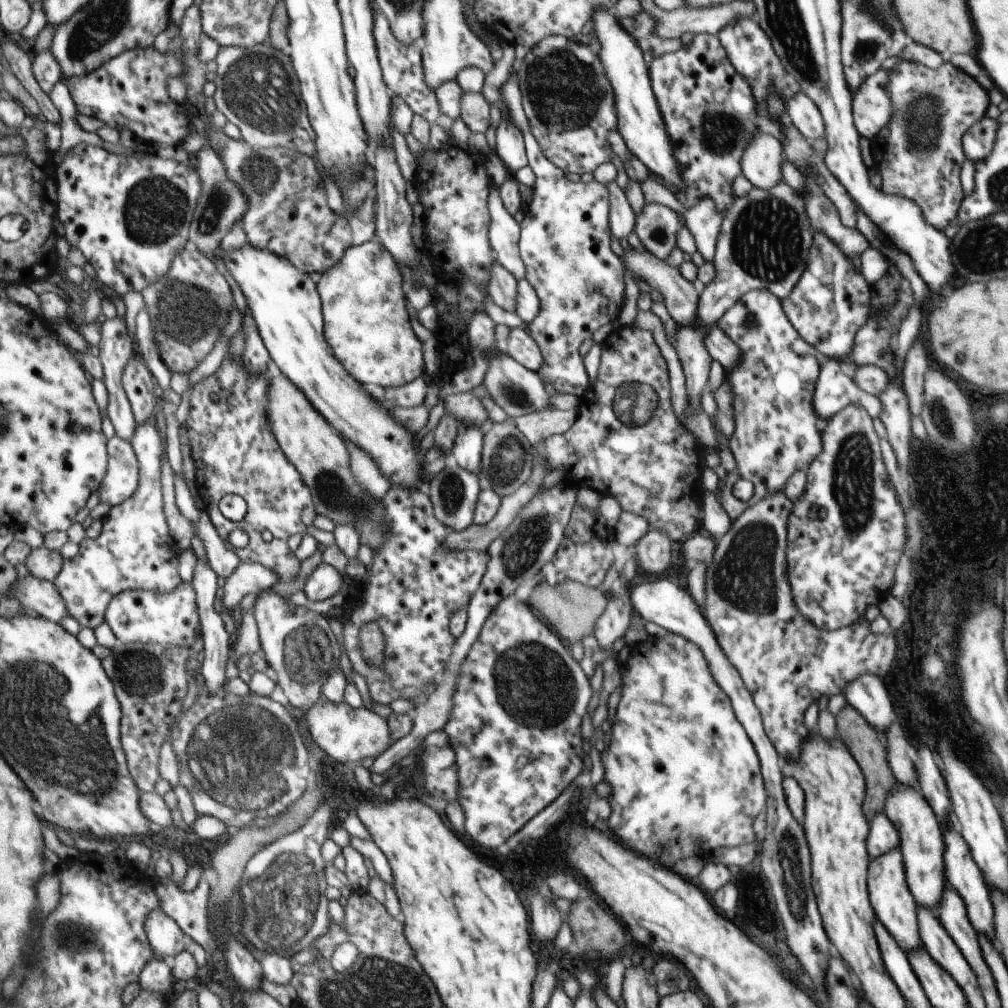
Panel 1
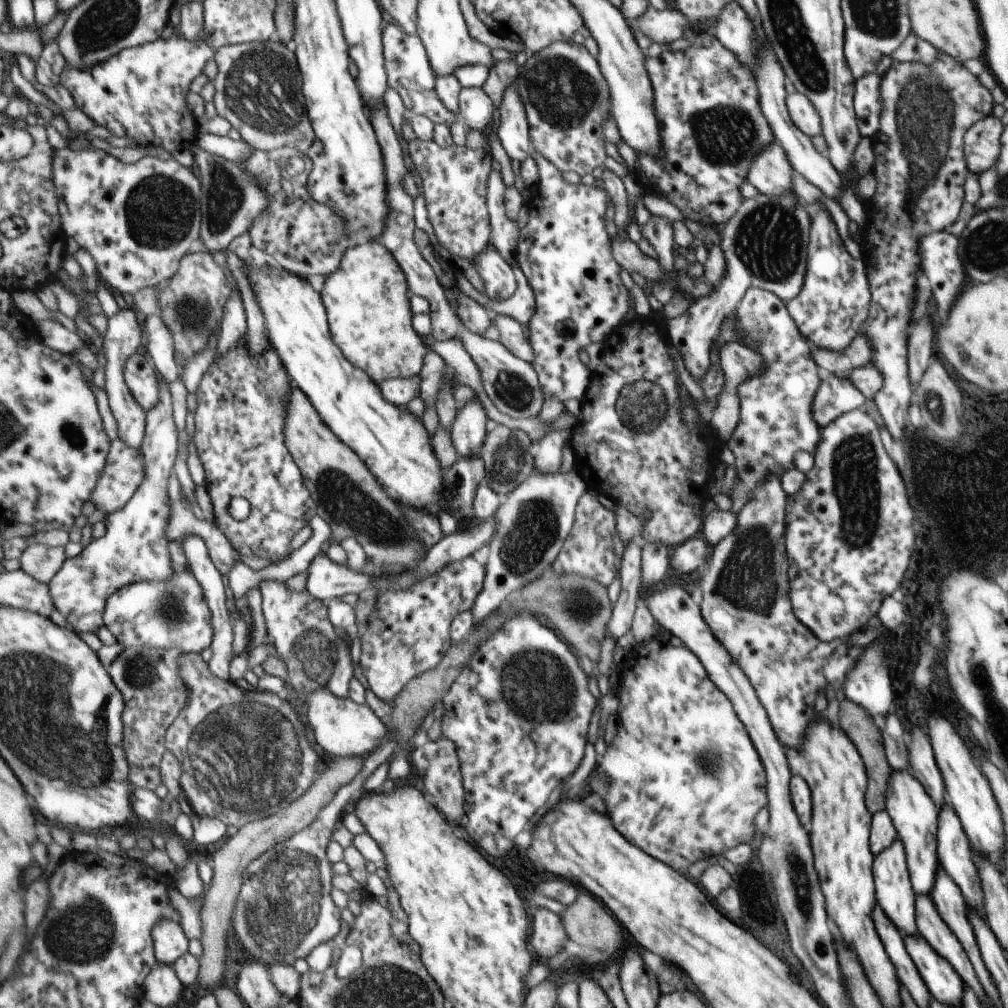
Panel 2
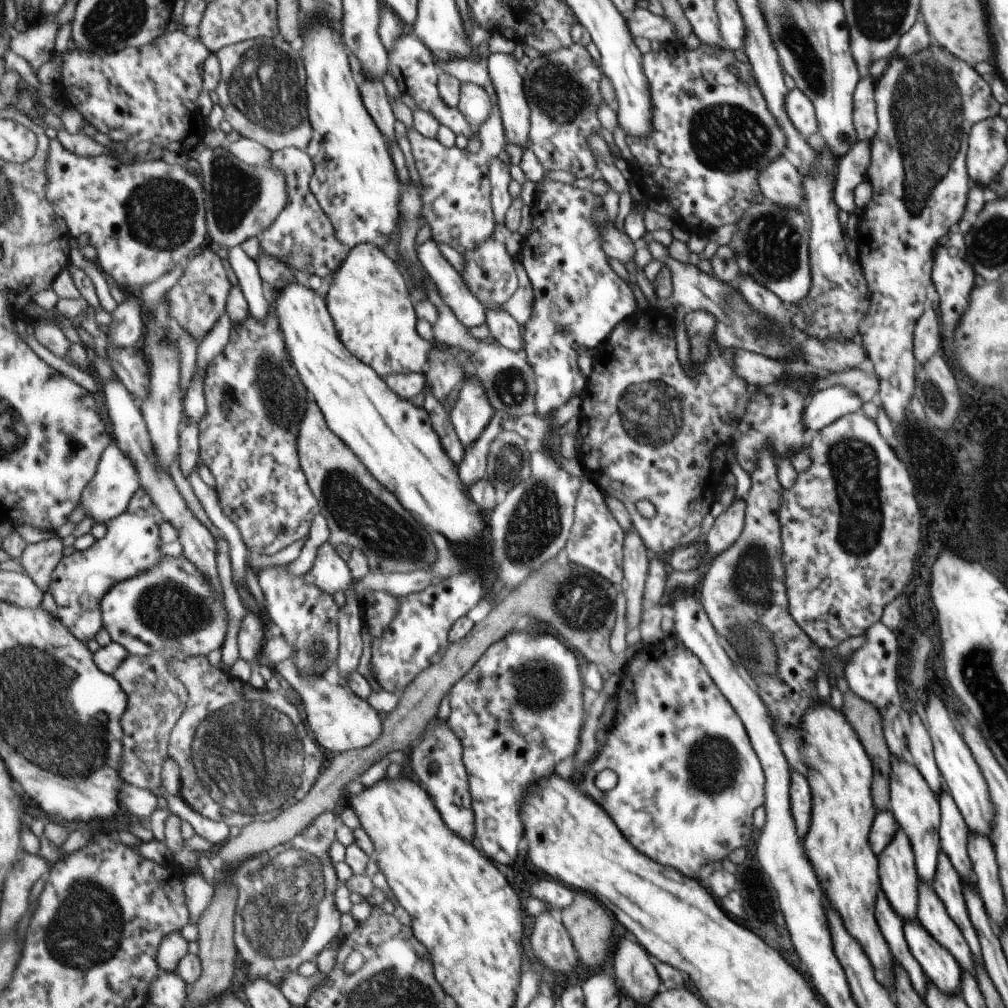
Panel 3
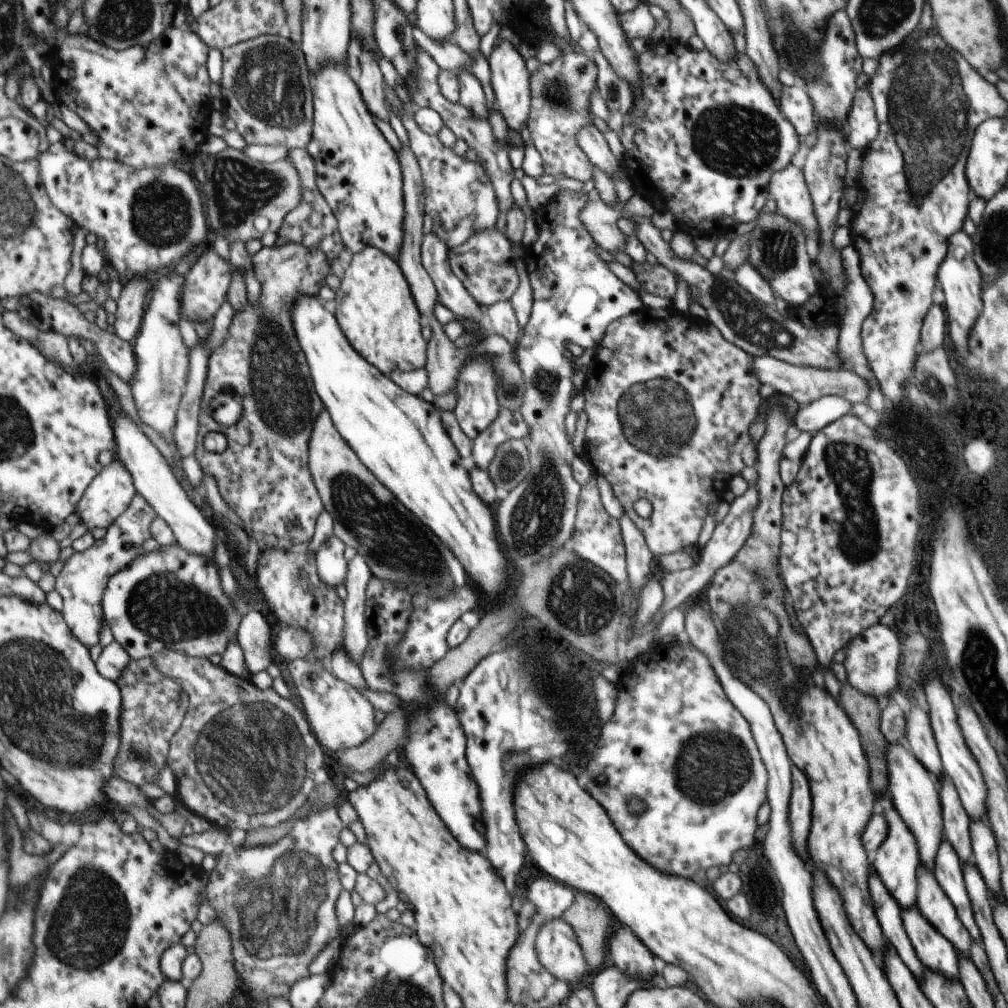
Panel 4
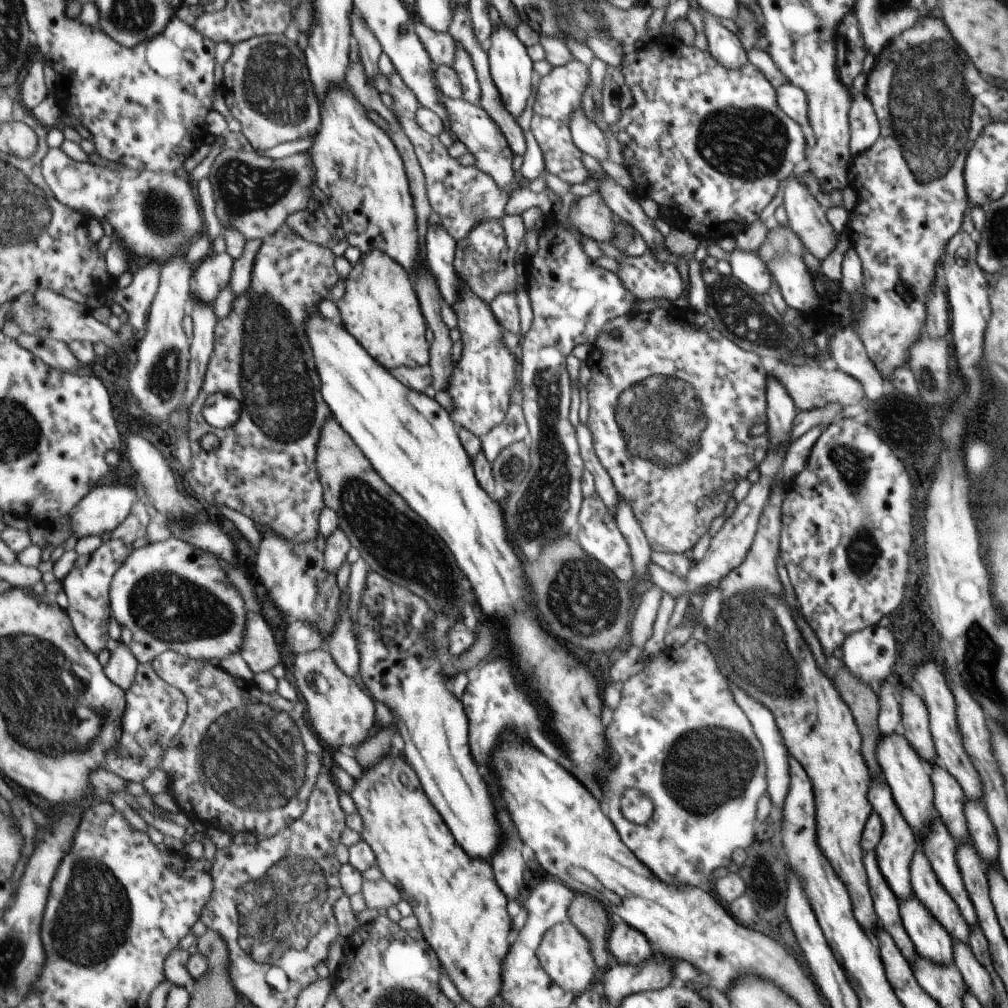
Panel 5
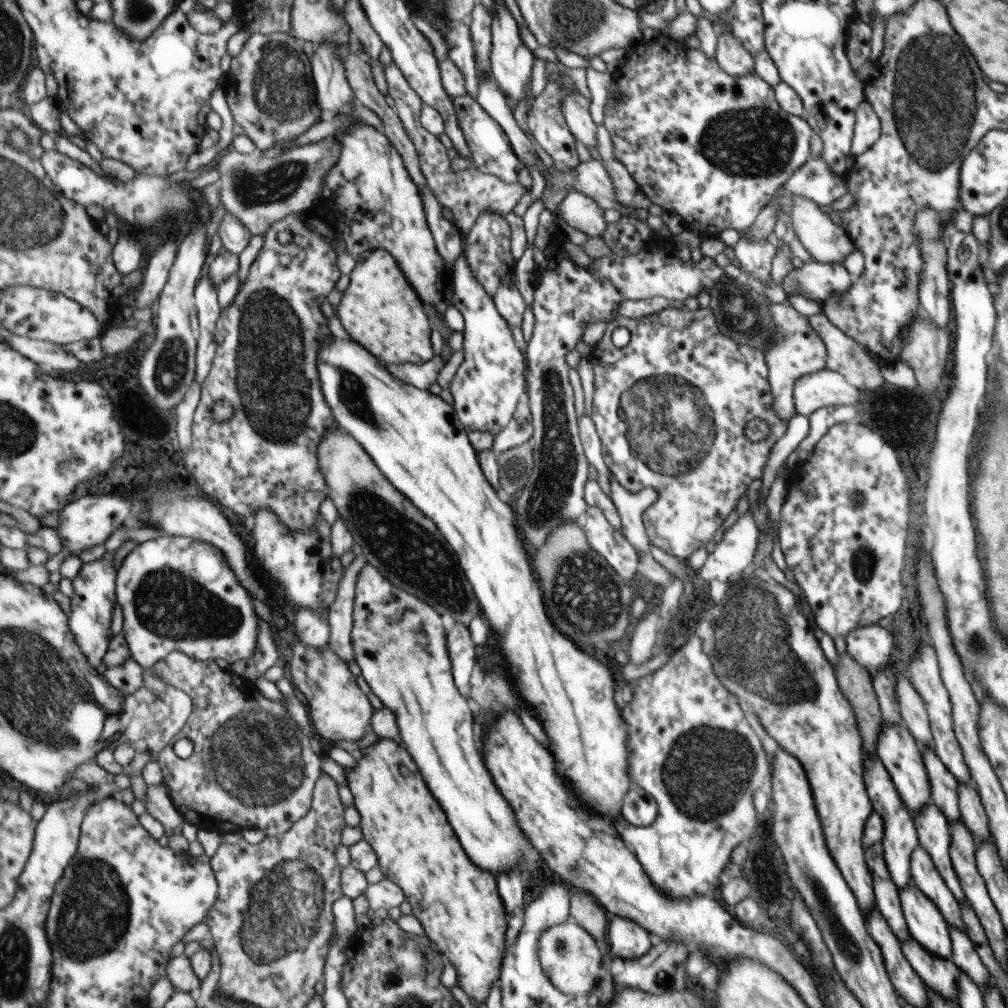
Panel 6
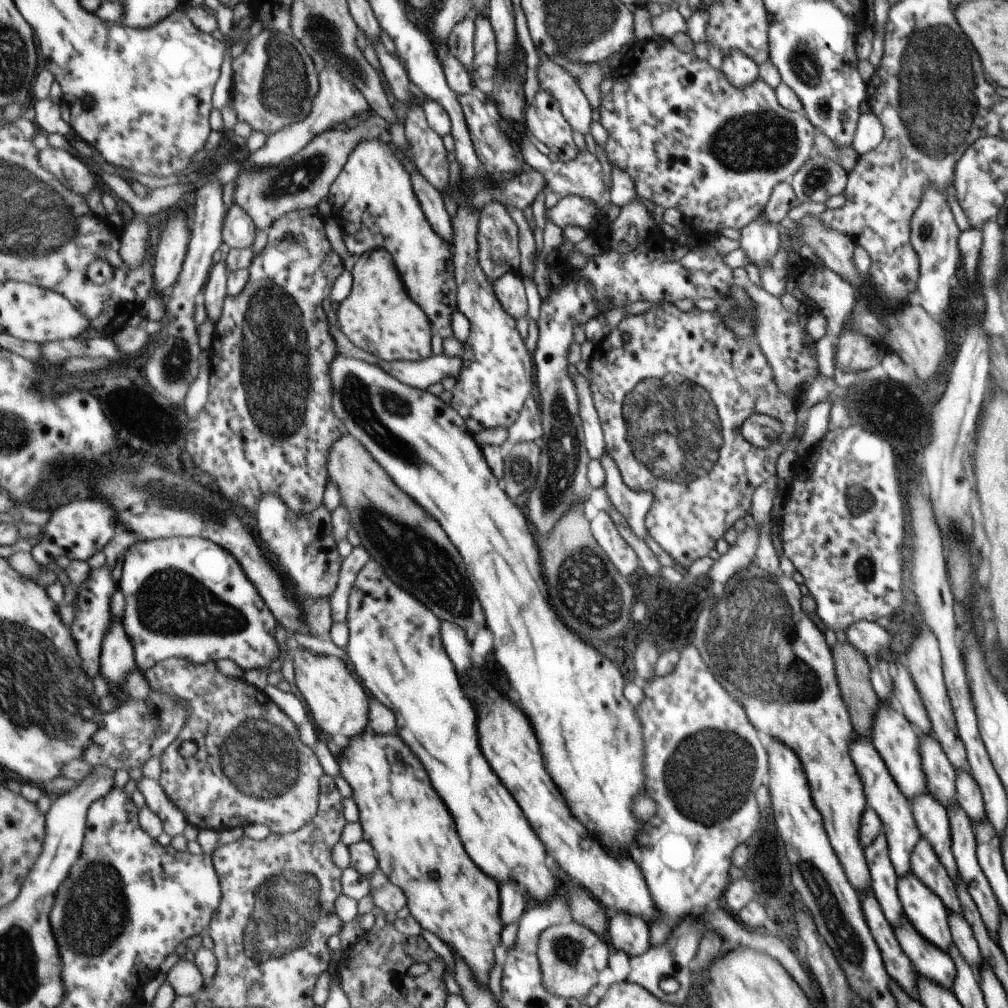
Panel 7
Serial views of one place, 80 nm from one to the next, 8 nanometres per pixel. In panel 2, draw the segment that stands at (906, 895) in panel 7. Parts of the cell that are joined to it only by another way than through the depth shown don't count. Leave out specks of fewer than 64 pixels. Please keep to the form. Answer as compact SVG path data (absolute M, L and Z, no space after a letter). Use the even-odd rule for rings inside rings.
M918 933L905 935L903 939L908 955L922 976L931 998L952 1007L961 1007L965 984L949 961L938 955Z

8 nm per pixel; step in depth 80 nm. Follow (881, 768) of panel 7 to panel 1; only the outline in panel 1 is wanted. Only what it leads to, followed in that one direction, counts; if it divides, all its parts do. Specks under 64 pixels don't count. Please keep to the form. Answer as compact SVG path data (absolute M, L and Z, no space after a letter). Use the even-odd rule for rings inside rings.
M899 848L881 853L873 859L868 867L868 892L873 898L873 908L877 908L877 920L889 928L889 934L901 944L905 952L914 951L914 948L922 946L917 922L917 904L913 895L909 892L907 883L907 870L904 868L903 853Z

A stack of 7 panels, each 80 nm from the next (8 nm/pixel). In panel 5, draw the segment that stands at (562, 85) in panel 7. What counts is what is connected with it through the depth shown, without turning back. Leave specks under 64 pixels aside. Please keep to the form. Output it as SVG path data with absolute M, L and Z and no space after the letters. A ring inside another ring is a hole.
M581 107L572 112L569 126L572 140L581 152L592 156L598 162L607 160L607 145L603 133L591 119L585 117Z

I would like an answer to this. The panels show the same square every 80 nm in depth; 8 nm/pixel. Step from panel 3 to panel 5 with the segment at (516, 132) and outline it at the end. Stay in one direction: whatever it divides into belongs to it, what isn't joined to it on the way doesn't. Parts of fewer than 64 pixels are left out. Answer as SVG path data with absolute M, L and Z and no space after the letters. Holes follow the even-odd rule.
M500 22L498 26L492 30L491 42L485 50L493 84L498 90L504 107L512 114L514 119L521 114L525 102L527 102L527 98L529 98L529 94L531 94L532 62L525 48L526 46L515 37L515 30L509 29L509 27Z

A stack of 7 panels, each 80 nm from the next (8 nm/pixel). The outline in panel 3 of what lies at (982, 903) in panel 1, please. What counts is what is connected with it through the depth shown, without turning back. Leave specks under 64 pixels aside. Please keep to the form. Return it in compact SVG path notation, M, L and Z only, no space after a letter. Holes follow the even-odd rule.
M940 792L940 826L939 837L941 850L951 861L953 868L960 876L963 885L975 884L971 861L967 854L968 826L965 824L955 801L947 792Z

